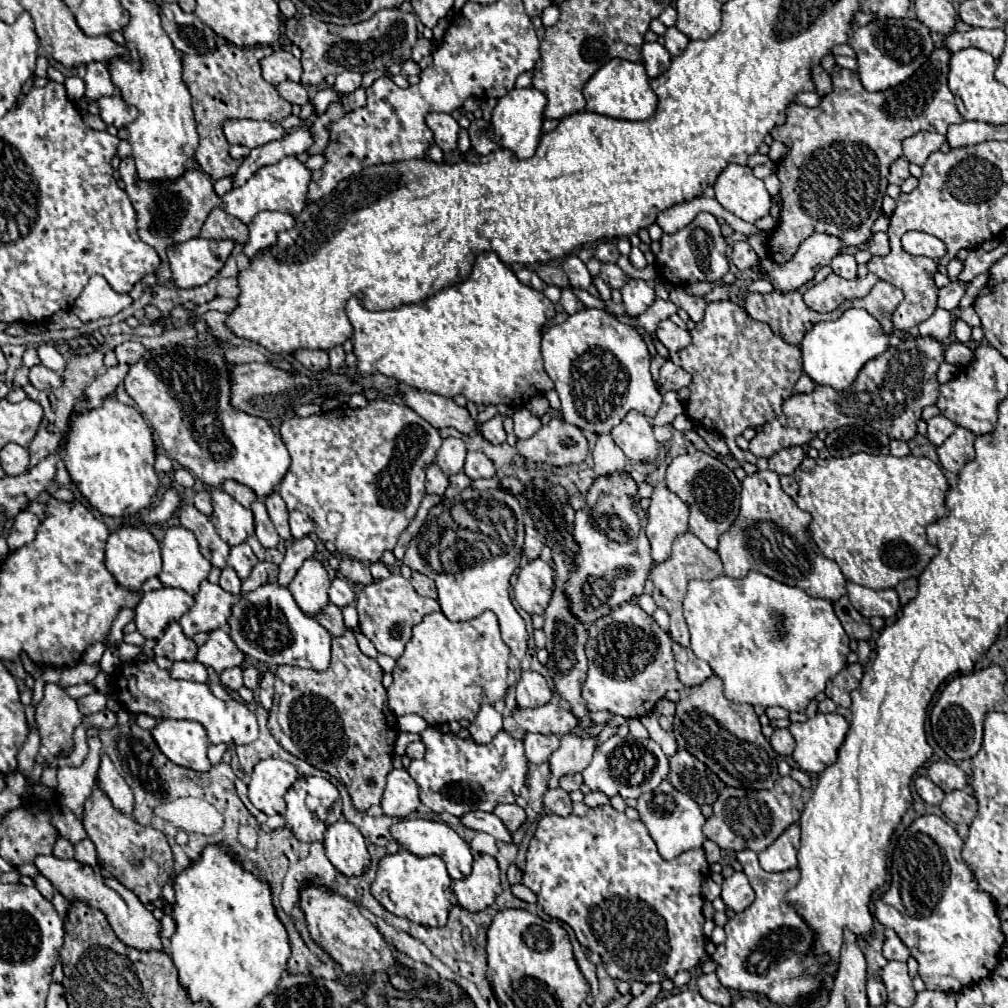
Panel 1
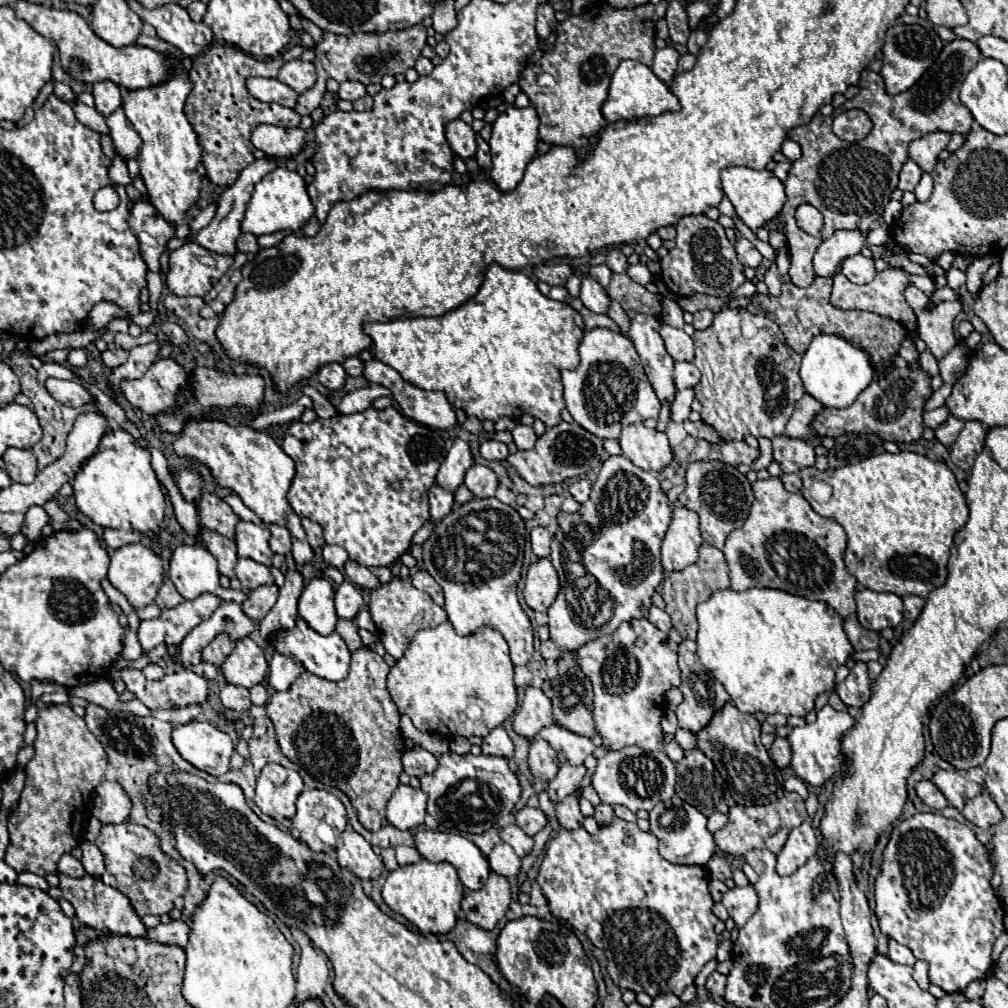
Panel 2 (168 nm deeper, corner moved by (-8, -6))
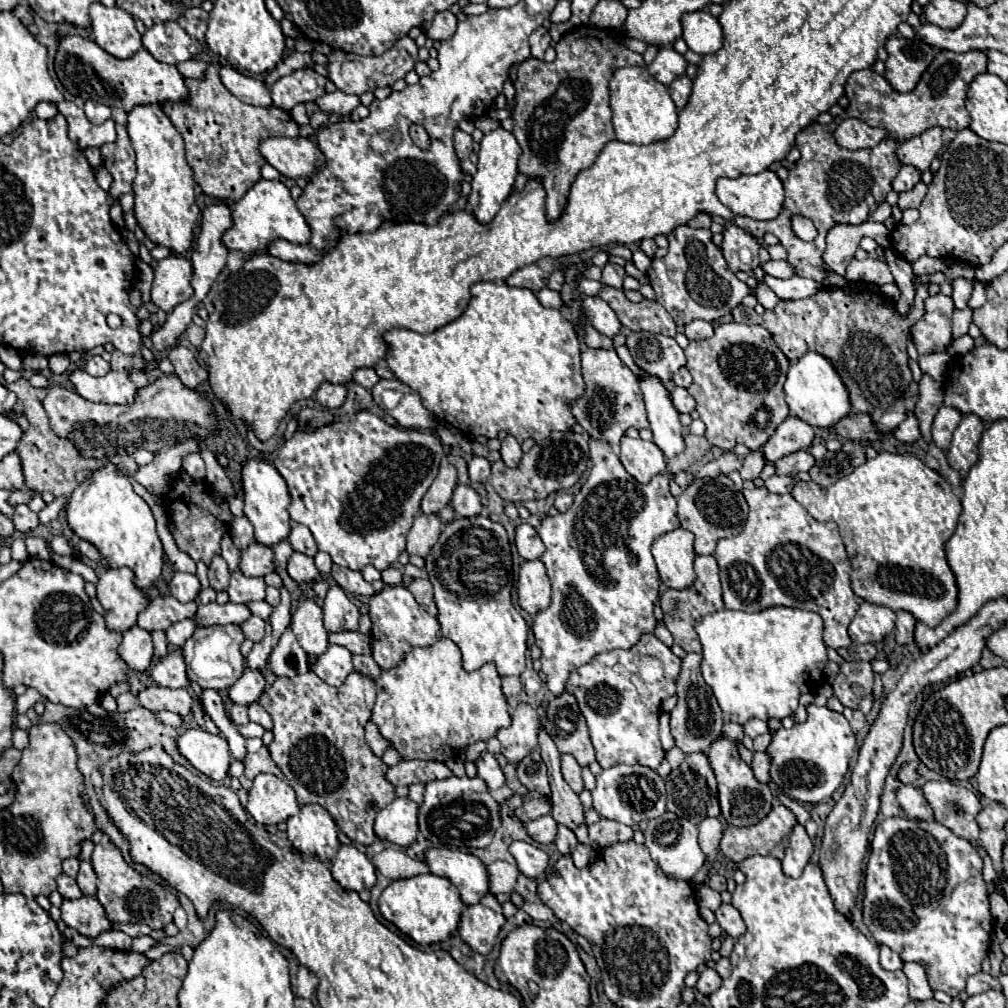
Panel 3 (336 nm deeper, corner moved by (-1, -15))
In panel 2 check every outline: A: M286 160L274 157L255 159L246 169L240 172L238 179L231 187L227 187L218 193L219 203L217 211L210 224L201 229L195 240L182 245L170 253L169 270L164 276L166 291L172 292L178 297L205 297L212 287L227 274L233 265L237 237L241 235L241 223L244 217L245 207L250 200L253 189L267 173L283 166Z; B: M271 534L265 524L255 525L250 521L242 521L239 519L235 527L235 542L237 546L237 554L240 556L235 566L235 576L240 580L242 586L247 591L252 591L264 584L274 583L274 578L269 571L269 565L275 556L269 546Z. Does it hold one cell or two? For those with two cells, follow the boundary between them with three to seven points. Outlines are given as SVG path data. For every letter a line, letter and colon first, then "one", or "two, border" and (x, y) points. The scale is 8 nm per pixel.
A: two, border (193, 241), (209, 250), (232, 256)
B: two, border (240, 557), (249, 557), (268, 566)

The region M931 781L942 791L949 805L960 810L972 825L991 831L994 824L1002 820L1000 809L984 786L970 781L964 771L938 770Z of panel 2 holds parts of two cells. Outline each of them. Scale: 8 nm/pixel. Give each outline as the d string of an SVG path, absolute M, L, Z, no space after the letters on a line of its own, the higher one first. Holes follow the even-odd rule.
M938 770L931 781L942 791L949 805L958 810L962 810L968 799L973 799L984 790L984 786L970 781L961 770Z
M986 790L973 799L968 799L959 812L964 815L964 819L984 831L991 831L994 824L1002 820L1000 809Z

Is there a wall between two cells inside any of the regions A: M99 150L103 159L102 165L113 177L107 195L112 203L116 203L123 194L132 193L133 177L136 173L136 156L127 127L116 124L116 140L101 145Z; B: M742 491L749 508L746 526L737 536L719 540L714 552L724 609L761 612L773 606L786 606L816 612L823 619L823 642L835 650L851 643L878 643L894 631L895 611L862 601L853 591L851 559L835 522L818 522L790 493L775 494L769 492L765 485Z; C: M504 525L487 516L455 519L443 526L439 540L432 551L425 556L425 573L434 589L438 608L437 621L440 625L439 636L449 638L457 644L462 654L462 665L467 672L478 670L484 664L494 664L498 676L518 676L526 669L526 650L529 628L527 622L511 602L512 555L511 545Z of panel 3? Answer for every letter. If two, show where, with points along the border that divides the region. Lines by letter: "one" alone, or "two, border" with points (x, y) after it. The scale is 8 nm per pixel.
A: one
B: two, border (861, 600), (847, 626), (848, 636), (852, 642)
C: one

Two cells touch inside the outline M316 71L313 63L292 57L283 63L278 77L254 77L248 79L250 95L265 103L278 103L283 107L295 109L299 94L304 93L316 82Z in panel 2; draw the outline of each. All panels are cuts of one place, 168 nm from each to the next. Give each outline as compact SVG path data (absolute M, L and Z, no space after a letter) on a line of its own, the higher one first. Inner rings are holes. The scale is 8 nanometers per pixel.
M295 57L283 63L278 77L275 77L280 83L285 83L288 87L292 87L298 94L302 94L310 87L313 87L316 78L317 75L313 63L307 63Z
M254 77L248 79L247 86L250 95L265 103L278 103L289 109L298 105L299 94L278 79Z

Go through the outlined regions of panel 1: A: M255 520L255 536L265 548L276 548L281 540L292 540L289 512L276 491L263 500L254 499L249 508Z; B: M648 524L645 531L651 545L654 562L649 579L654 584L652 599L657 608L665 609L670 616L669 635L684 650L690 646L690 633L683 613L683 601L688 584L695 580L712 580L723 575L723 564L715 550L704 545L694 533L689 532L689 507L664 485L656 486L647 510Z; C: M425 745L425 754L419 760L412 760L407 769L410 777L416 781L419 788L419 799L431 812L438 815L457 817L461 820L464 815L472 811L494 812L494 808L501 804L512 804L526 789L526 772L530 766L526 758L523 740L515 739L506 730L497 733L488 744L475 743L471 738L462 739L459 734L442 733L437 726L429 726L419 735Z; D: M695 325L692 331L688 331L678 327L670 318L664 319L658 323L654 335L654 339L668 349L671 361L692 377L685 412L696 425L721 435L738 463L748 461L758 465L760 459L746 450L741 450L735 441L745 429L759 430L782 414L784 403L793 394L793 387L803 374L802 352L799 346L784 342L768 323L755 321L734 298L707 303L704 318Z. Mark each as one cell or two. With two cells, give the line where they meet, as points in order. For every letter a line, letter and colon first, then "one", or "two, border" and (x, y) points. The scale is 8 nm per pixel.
A: two, border (263, 499), (269, 518), (281, 539)
B: two, border (688, 532), (683, 532), (673, 541), (670, 555), (665, 560), (654, 564)
C: one
D: two, border (689, 331), (689, 344), (670, 355)

